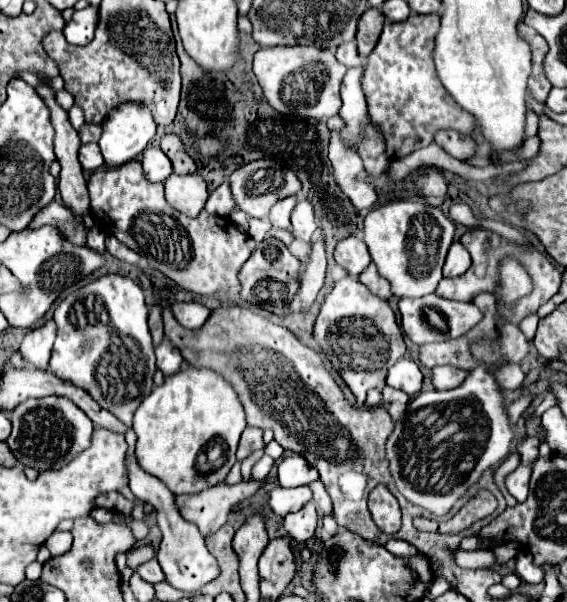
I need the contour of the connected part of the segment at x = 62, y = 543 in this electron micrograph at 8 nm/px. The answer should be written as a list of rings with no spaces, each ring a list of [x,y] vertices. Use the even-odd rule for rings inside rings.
[[[54,532],[48,540],[46,540],[46,546],[50,550],[50,554],[56,558],[56,556],[62,556],[64,552],[70,550],[72,546],[72,536],[70,532]]]

